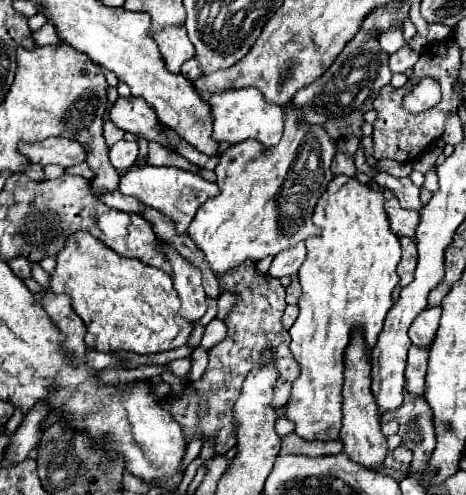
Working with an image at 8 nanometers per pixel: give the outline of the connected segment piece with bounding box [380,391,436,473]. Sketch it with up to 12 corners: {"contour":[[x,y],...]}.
{"contour":[[410,391],[386,411],[398,421],[402,445],[412,453],[412,473],[434,451],[432,409]]}

